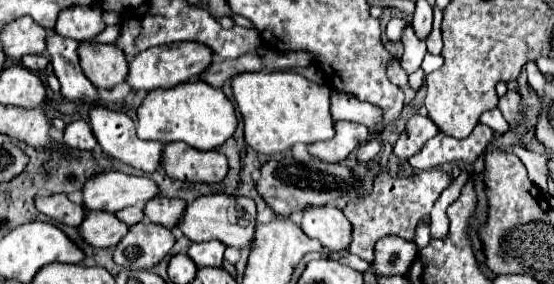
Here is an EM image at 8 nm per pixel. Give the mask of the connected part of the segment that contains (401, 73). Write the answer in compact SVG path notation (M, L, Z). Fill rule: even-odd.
M393 62L391 68L387 68L387 76L393 84L407 84L407 74L399 62Z

